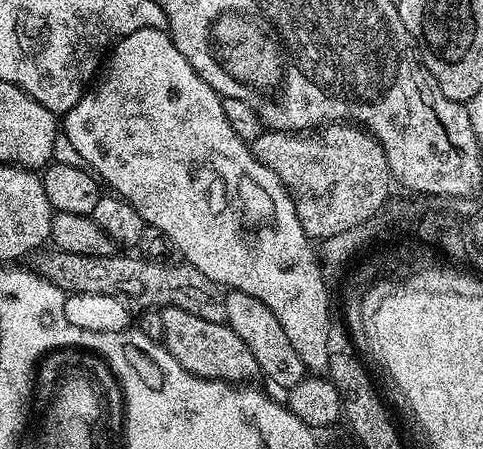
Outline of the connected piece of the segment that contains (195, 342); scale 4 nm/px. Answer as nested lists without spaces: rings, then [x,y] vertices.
[[[178,308],[160,309],[165,331],[165,349],[187,370],[204,380],[227,380],[230,382],[253,382],[258,379],[259,369],[251,346],[231,330],[228,323],[207,322],[207,318],[198,318],[187,314],[187,310]]]

